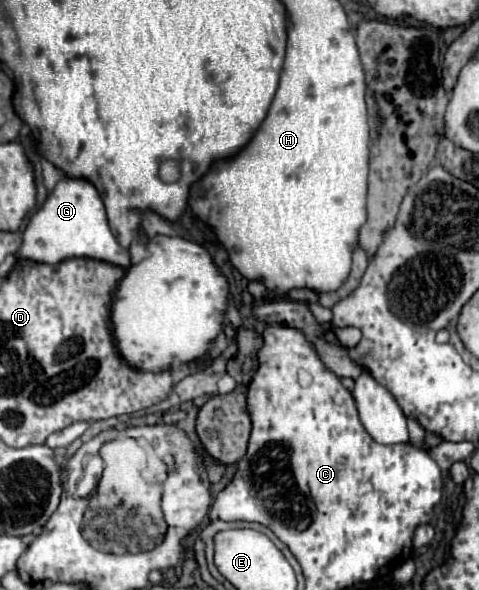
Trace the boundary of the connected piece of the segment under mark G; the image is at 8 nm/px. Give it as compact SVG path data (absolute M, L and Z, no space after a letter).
M62 178L46 198L44 206L30 218L16 256L42 264L58 264L66 258L98 258L124 270L130 268L130 254L112 236L98 190L86 180L72 178Z

